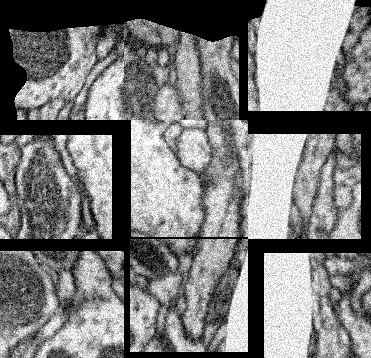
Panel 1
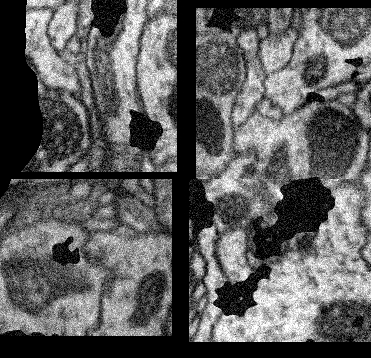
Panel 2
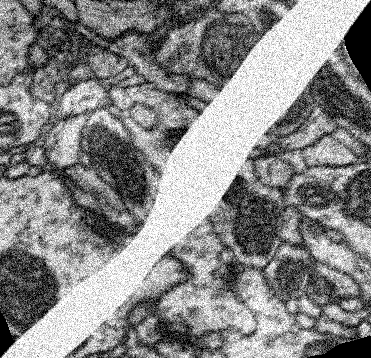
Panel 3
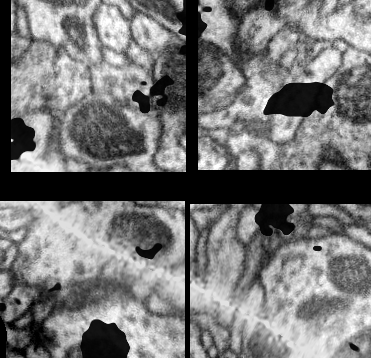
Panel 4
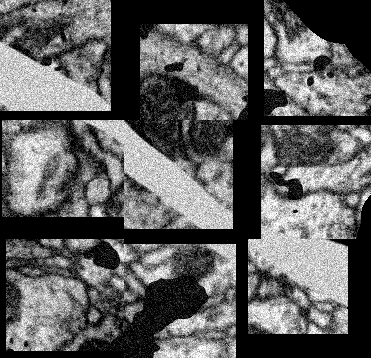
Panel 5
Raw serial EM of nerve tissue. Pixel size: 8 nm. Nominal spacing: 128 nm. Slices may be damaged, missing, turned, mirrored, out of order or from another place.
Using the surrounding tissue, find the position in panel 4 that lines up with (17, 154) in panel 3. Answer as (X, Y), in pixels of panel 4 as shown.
(232, 349)

